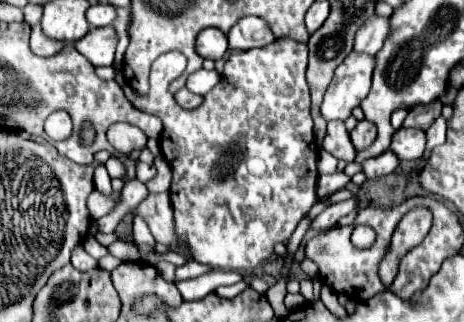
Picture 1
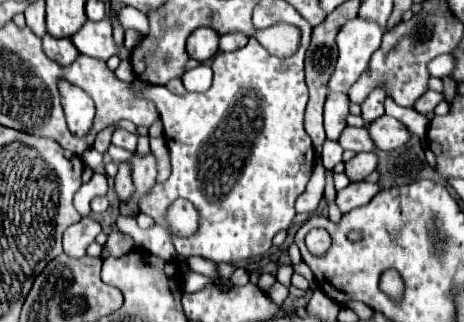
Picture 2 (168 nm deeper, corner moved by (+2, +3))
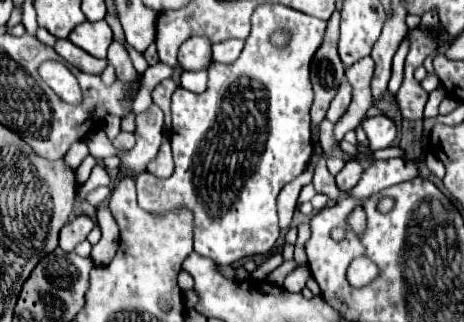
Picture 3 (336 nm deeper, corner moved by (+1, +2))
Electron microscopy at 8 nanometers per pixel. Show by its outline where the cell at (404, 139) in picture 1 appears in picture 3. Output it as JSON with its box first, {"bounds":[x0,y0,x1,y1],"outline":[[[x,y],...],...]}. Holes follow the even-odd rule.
{"bounds":[362,114,396,152],"outline":[[[384,114],[374,116],[374,118],[364,118],[362,126],[364,126],[364,132],[370,142],[368,148],[372,152],[380,150],[380,148],[388,148],[396,138],[396,124],[392,118],[388,118]]]}

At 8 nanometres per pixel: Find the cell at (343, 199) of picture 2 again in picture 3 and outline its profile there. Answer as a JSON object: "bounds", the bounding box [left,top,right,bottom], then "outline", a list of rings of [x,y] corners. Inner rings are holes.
{"bounds":[348,158,418,200],"outline":[[[402,158],[380,160],[364,170],[360,182],[352,190],[348,190],[348,196],[354,200],[366,200],[388,186],[406,182],[416,176],[418,176],[418,166],[414,162],[404,162]]]}

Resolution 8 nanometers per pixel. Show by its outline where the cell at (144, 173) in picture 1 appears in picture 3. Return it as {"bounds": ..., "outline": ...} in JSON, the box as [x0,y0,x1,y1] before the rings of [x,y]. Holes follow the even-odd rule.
{"bounds":[103,116,121,141],"outline":[[[108,116],[105,119],[103,130],[106,132],[110,141],[112,141],[121,132],[121,118],[117,116]]]}

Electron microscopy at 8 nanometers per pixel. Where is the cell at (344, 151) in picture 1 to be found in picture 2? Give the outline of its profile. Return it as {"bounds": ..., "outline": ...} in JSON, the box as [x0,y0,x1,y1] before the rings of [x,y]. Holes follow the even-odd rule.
{"bounds":[325,93,349,141],"outline":[[[329,93],[325,101],[325,133],[329,139],[337,141],[341,131],[347,127],[349,97],[345,93]]]}

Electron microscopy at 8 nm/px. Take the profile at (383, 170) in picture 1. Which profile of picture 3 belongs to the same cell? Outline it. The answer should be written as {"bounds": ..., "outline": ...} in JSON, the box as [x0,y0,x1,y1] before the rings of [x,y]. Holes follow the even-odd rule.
{"bounds":[336,160,364,192],"outline":[[[356,160],[346,162],[346,166],[344,166],[344,168],[340,170],[340,174],[336,176],[336,184],[338,184],[338,188],[340,188],[342,192],[348,192],[352,186],[358,184],[362,172],[364,172],[364,166],[362,166],[360,162],[356,162]]]}

